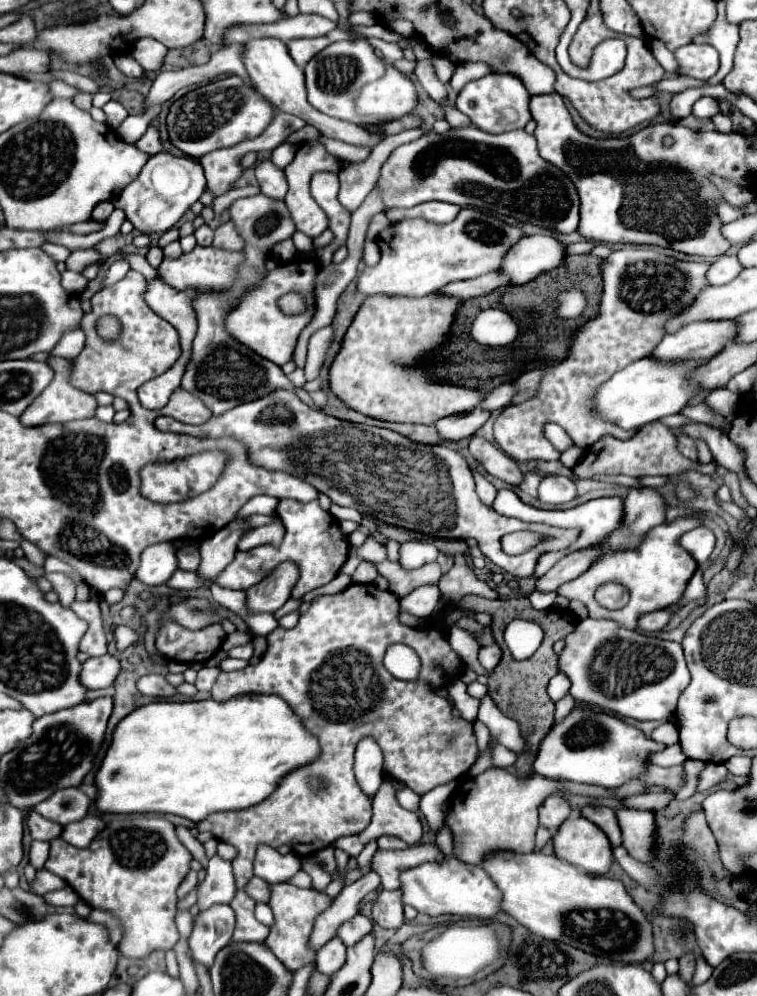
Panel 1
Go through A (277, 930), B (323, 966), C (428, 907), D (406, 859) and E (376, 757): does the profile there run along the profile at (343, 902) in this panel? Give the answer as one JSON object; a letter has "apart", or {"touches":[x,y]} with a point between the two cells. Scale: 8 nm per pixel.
{"A":{"touches":[313,926]},"B":{"touches":[326,943]},"C":"apart","D":{"touches":[377,875]},"E":"apart"}

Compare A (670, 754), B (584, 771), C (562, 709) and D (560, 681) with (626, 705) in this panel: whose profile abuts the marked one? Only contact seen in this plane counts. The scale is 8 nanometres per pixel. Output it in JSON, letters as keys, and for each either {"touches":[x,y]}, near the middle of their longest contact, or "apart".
{"A":"apart","B":{"touches":[600,710]},"C":{"touches":[572,698]},"D":{"touches":[567,679]}}

